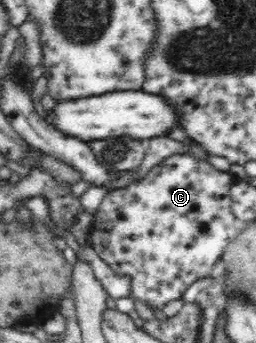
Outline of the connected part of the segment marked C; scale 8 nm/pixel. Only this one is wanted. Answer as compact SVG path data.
M174 154L165 158L162 162L152 167L148 173L144 175L142 180L135 180L123 188L117 188L109 191L102 199L98 210L94 214L94 225L92 227L90 237L88 239L90 247L96 251L97 255L107 263L107 265L115 272L115 274L131 279L131 295L130 297L137 301L143 301L149 307L155 309L163 309L169 301L181 300L183 293L187 291L187 287L195 283L197 279L212 277L214 268L218 265L219 259L225 253L226 247L237 237L238 230L235 216L231 211L230 189L235 181L236 172L223 172L213 168L207 160L199 160L191 154Z

